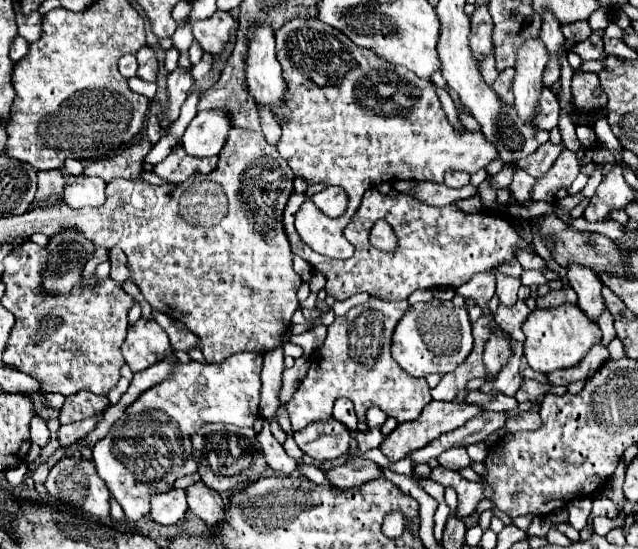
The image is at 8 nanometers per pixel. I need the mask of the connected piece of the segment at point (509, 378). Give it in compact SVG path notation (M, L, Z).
M512 341L512 349L514 349L514 357L508 361L508 365L498 373L498 377L490 383L487 381L480 387L479 391L483 393L490 392L490 385L492 389L502 391L504 395L516 395L516 391L522 385L522 375L520 375L520 357L522 357L522 343Z

